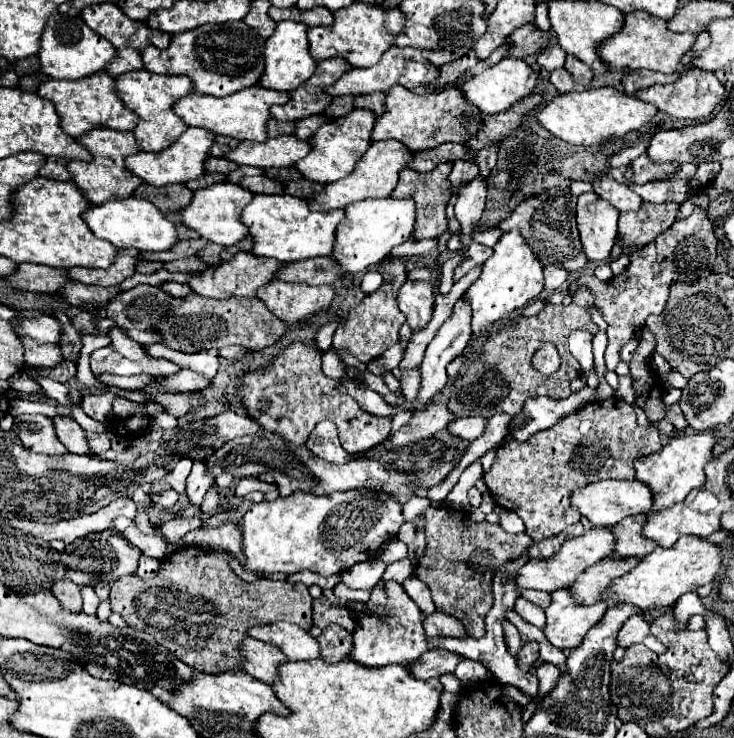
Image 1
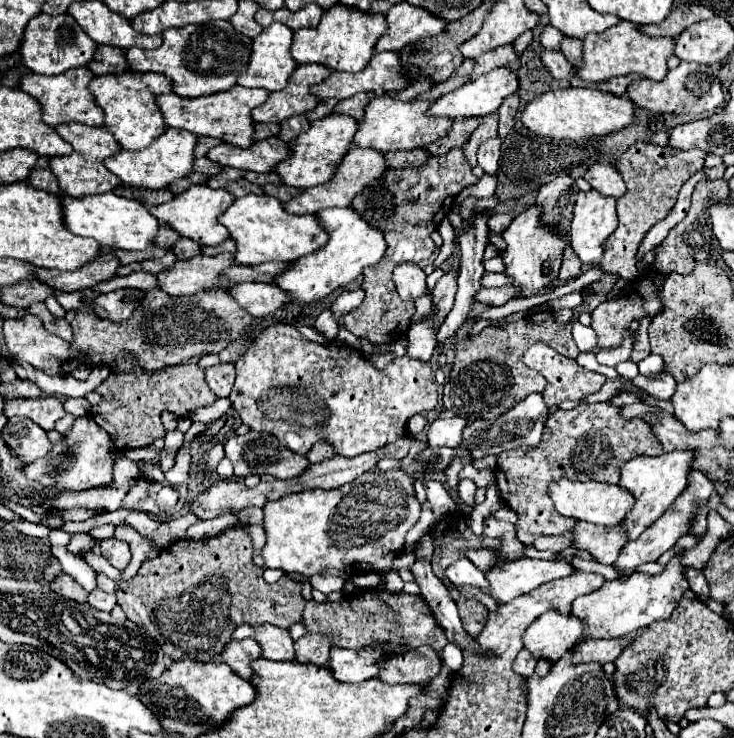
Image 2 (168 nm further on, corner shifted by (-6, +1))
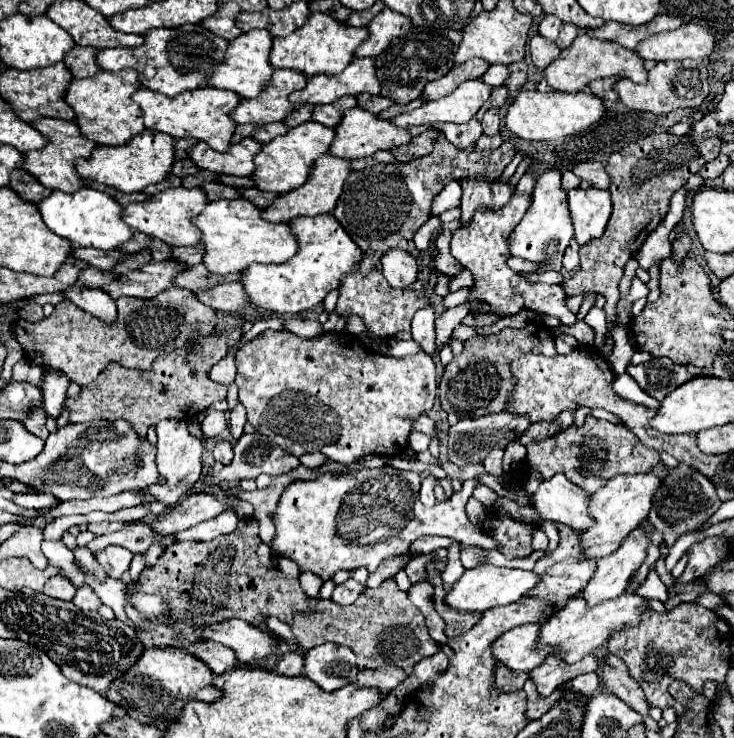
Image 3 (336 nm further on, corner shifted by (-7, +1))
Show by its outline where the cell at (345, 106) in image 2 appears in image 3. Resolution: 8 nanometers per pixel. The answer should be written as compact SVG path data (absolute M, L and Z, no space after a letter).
M328 103L328 105L316 105L314 113L312 113L312 121L318 121L322 125L334 127L342 121L342 113L344 109L340 109L336 103Z

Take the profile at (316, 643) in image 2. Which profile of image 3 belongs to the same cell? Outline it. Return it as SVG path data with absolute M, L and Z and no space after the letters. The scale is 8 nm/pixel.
M302 649L288 651L276 661L276 673L280 673L280 675L296 677L302 671L304 671L304 651Z

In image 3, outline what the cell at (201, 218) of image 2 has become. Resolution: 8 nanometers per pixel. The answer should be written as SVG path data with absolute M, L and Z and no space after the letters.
M174 187L164 193L158 193L150 201L144 203L132 203L124 209L124 221L132 225L132 229L142 231L150 237L158 237L166 241L172 247L182 247L182 245L196 245L200 243L200 229L192 223L192 219L208 205L206 191L200 187L186 189L186 187Z

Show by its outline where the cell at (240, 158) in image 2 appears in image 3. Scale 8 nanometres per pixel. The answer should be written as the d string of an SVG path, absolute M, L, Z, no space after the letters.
M248 137L236 145L232 145L226 153L208 149L208 145L198 143L190 149L190 157L196 161L200 169L216 171L216 173L228 173L228 175L252 175L256 165L254 157L262 151L262 143Z

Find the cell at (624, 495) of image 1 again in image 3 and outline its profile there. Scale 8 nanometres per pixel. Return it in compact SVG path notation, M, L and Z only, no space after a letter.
M562 473L550 481L542 481L534 493L534 509L546 521L560 521L576 531L590 529L594 519L590 515L592 493L568 481Z

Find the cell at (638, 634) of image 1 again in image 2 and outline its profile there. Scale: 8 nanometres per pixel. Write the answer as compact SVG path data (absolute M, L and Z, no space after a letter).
M619 637L619 639L601 639L601 641L577 641L573 645L573 665L585 663L585 661L595 661L595 663L609 663L619 657L619 653L631 643L633 639L629 637Z

